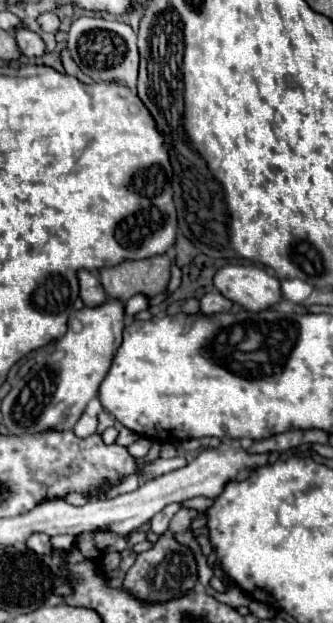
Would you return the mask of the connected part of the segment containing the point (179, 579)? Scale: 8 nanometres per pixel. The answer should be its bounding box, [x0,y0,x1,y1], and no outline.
[124,535,198,603]

